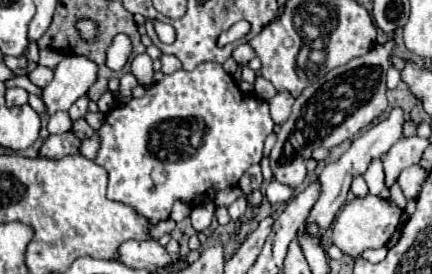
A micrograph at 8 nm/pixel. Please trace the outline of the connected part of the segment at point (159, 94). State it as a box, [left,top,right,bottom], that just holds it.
[95,62,273,226]

